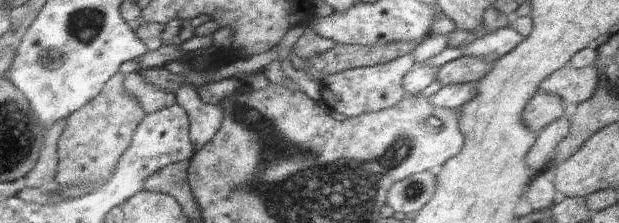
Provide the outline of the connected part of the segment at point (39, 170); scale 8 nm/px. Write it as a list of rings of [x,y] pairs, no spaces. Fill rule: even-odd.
[[[66,119],[55,122],[46,129],[45,142],[34,167],[24,177],[26,186],[48,190],[54,186],[58,165],[58,142],[65,128]]]

